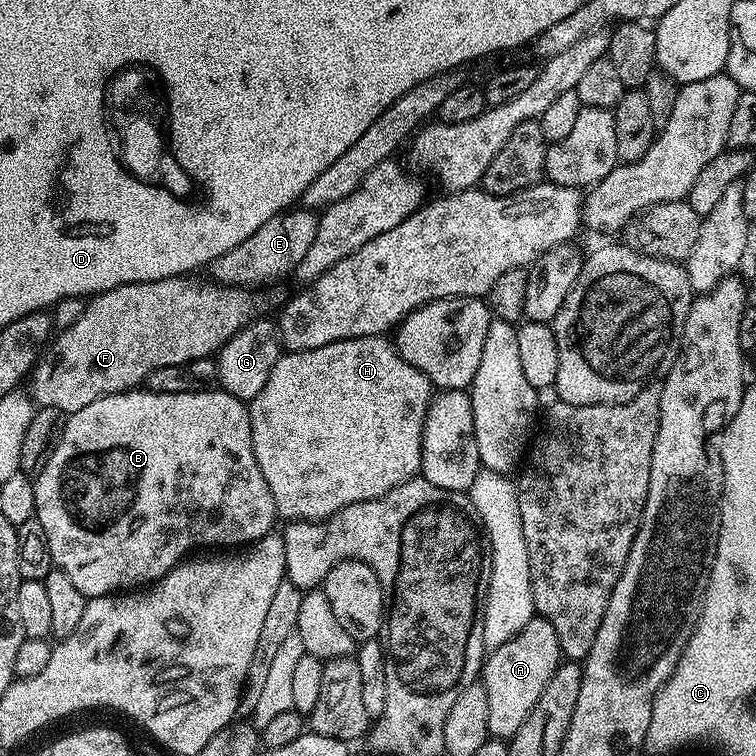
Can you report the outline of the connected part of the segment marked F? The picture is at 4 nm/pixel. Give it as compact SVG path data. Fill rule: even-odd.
M171 276L154 282L118 286L91 297L85 303L82 318L57 331L51 343L43 349L36 367L30 373L33 401L41 408L71 414L82 410L82 406L90 406L90 402L98 402L98 398L133 391L161 366L178 366L198 358L215 357L231 336L238 334L261 315L260 307L264 300L256 293L259 291L248 286L215 282L203 284L200 280L192 279L196 278Z

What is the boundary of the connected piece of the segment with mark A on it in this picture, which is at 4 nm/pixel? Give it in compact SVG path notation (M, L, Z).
M533 615L524 629L510 638L510 642L487 653L482 683L488 699L489 737L507 742L514 734L518 734L518 726L530 718L538 698L542 698L542 690L546 690L546 682L554 678L554 670L560 663L562 657L558 634L554 634L554 626L550 626L546 618L538 615Z

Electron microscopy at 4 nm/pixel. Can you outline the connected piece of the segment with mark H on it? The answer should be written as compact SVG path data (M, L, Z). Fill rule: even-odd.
M387 335L359 336L349 340L330 342L326 346L318 346L314 350L285 351L281 354L274 370L270 370L270 378L266 378L266 386L248 404L254 458L258 462L258 470L262 470L262 478L266 478L266 486L270 486L270 494L274 498L277 517L284 522L324 520L354 502L366 502L384 496L394 486L413 479L420 471L422 430L426 422L426 410L430 406L433 395L432 383L422 374L422 370L410 366L410 362L406 362L406 358L402 358L395 343Z

